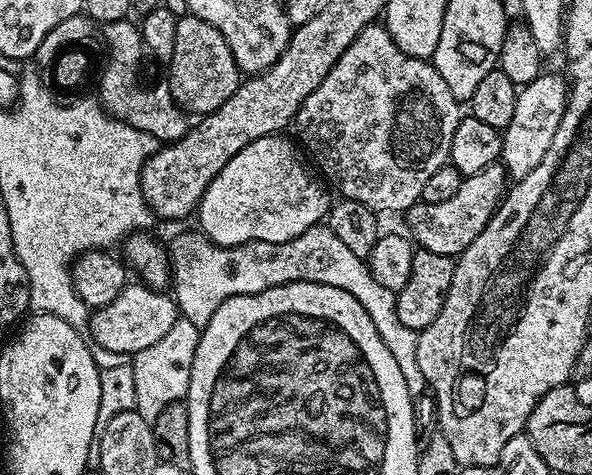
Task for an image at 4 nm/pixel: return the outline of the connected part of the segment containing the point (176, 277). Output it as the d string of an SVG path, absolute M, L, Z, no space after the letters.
M327 223L310 227L286 243L247 241L241 245L216 245L199 231L180 233L173 239L172 245L167 246L167 253L171 261L170 293L179 316L199 329L204 329L206 323L210 323L214 311L218 311L226 299L238 295L254 295L258 291L295 281L326 283L330 287L342 287L342 291L350 291L350 295L354 295L354 299L366 307L366 315L370 315L374 321L382 343L390 347L390 355L398 359L402 379L406 379L406 391L410 391L414 399L426 392L424 376L416 358L418 333L398 319L396 294L374 279L367 260L354 255Z

